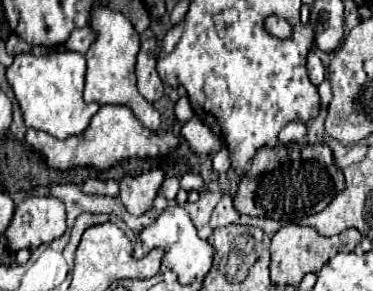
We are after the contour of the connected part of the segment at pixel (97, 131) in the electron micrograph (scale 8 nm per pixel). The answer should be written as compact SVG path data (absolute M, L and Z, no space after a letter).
M102 105L92 117L88 129L80 135L68 139L56 139L44 131L28 129L24 137L30 151L40 151L46 159L46 165L52 169L72 169L72 167L96 167L110 169L112 165L132 159L132 157L162 157L178 145L178 139L172 133L152 133L148 131L128 107L122 105Z

